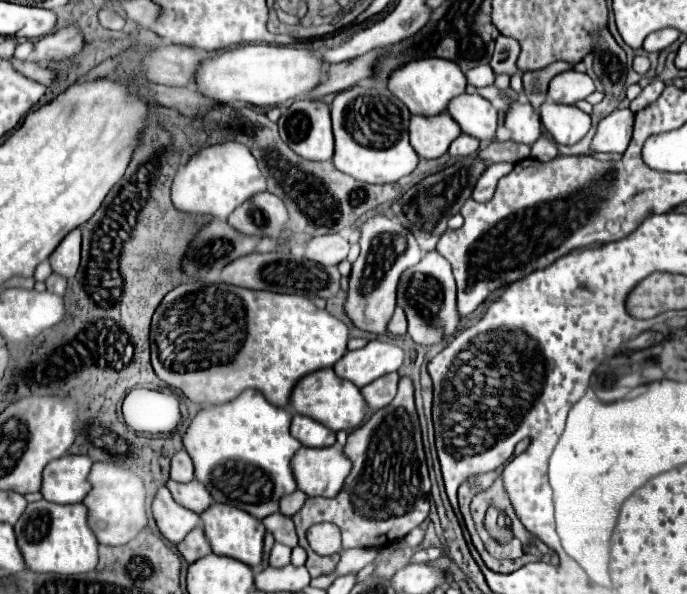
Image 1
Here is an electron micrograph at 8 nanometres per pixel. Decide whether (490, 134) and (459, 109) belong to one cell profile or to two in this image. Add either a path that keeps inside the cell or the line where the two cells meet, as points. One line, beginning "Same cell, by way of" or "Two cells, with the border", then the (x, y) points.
Same cell, by way of (475, 124)

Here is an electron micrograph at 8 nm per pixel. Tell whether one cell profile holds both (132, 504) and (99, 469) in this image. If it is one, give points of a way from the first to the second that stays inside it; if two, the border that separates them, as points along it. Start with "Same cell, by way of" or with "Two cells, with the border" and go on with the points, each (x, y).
Same cell, by way of (117, 486)

